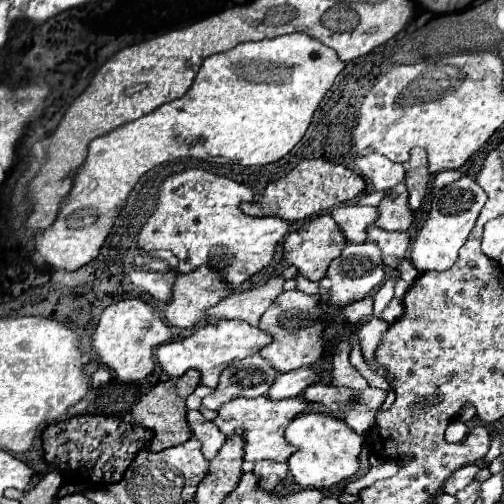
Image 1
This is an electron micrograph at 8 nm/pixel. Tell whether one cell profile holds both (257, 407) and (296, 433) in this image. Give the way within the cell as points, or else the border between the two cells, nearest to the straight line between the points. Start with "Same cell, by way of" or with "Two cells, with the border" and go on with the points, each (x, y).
Two cells, with the border (287, 459), (295, 451), (295, 447), (288, 444), (286, 440), (285, 431), (287, 427), (292, 423), (292, 420), (299, 418), (301, 415), (314, 412)

